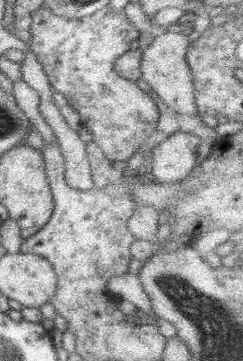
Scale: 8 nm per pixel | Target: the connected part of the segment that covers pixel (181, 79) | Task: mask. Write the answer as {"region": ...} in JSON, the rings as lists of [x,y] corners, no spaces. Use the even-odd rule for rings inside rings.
{"region":[[[165,30],[153,37],[151,44],[142,50],[141,79],[157,93],[160,102],[174,114],[200,114],[197,110],[191,69],[186,59],[186,50],[190,43],[187,35],[179,30]]]}

